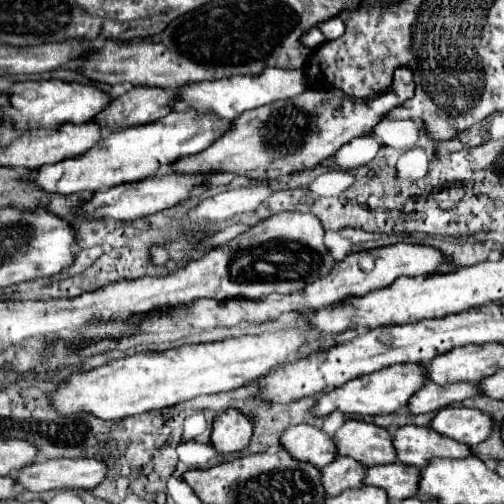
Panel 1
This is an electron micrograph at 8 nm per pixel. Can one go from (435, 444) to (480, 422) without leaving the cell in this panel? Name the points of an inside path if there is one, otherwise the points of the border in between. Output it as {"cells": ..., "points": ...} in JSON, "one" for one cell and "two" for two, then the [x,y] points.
{"cells":"two","points":[[430,426],[430,429],[433,429],[436,433],[449,437],[454,441],[459,441],[470,448]]}

